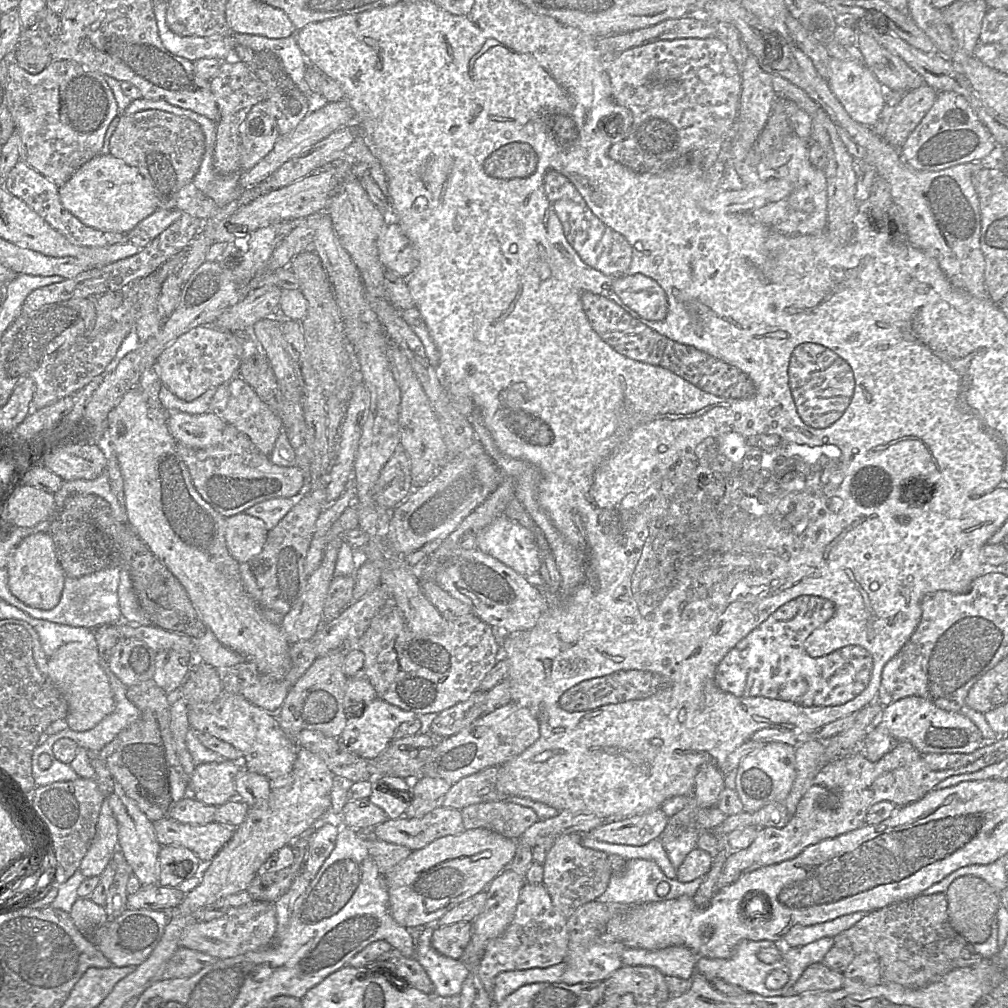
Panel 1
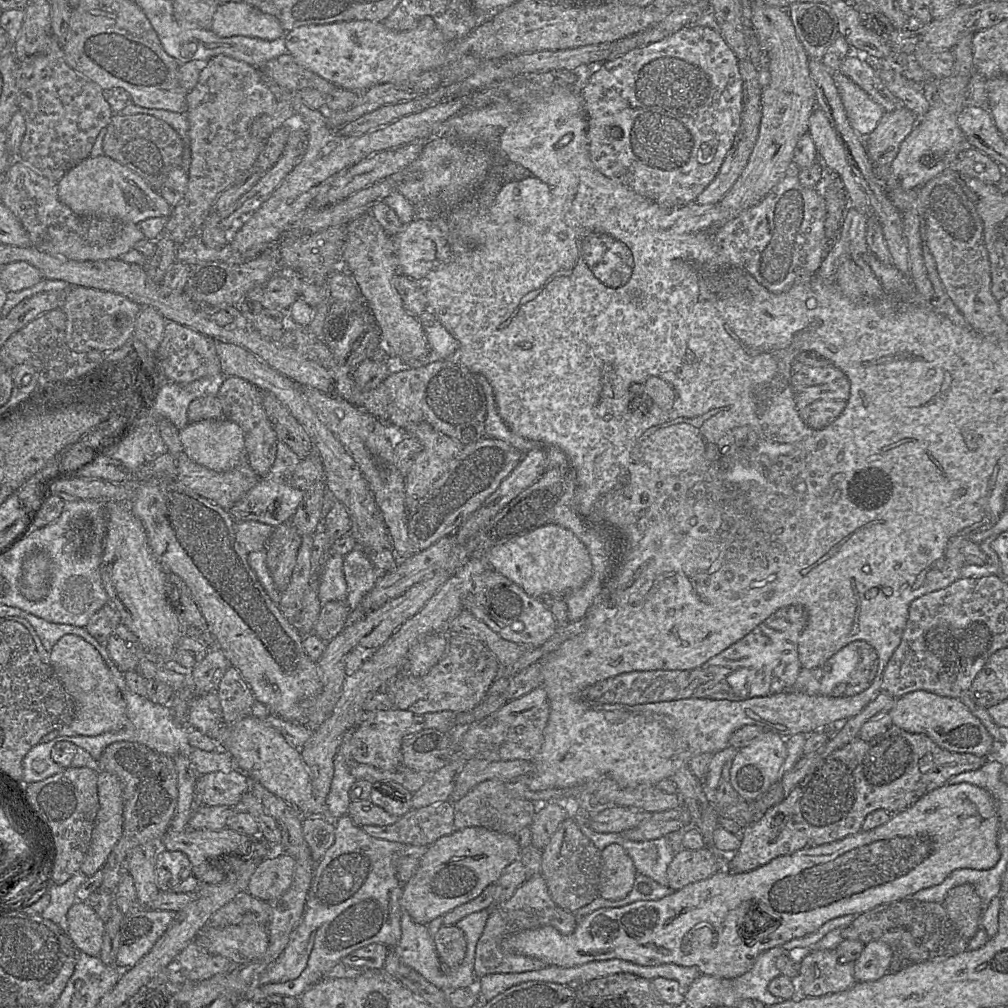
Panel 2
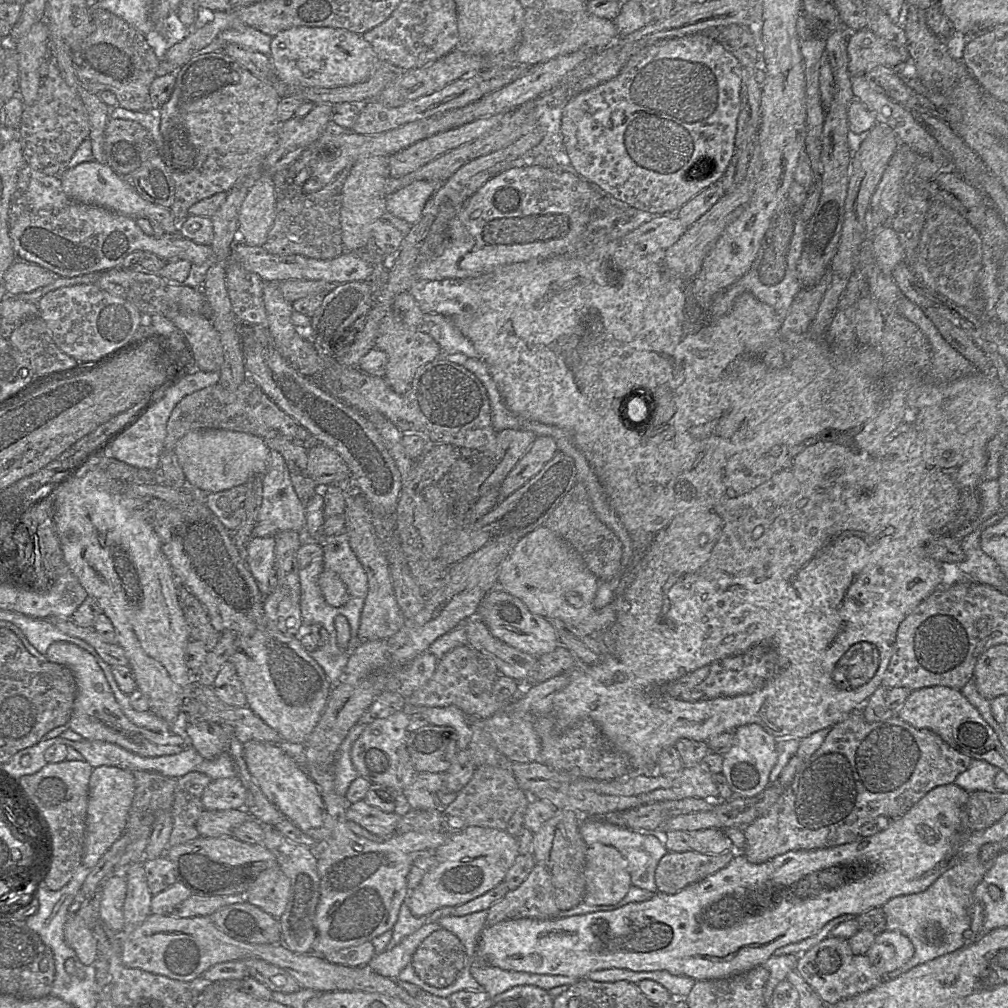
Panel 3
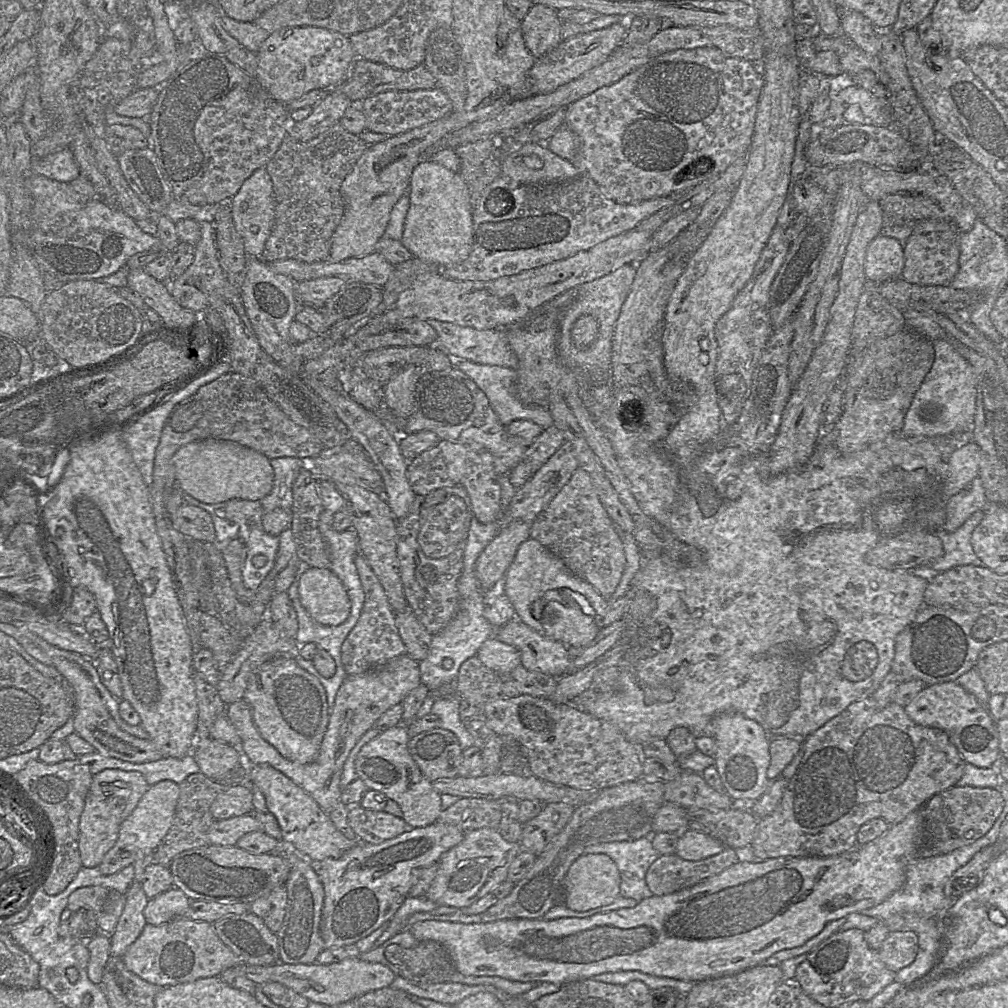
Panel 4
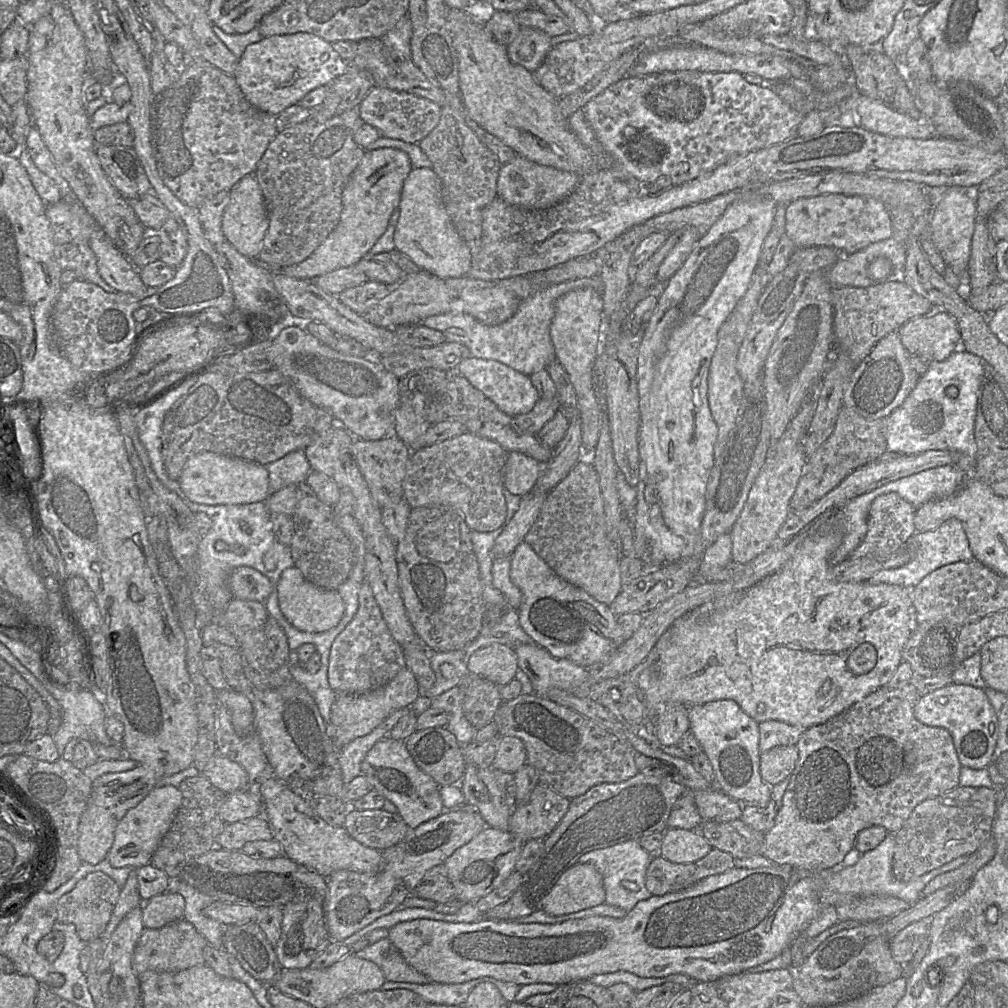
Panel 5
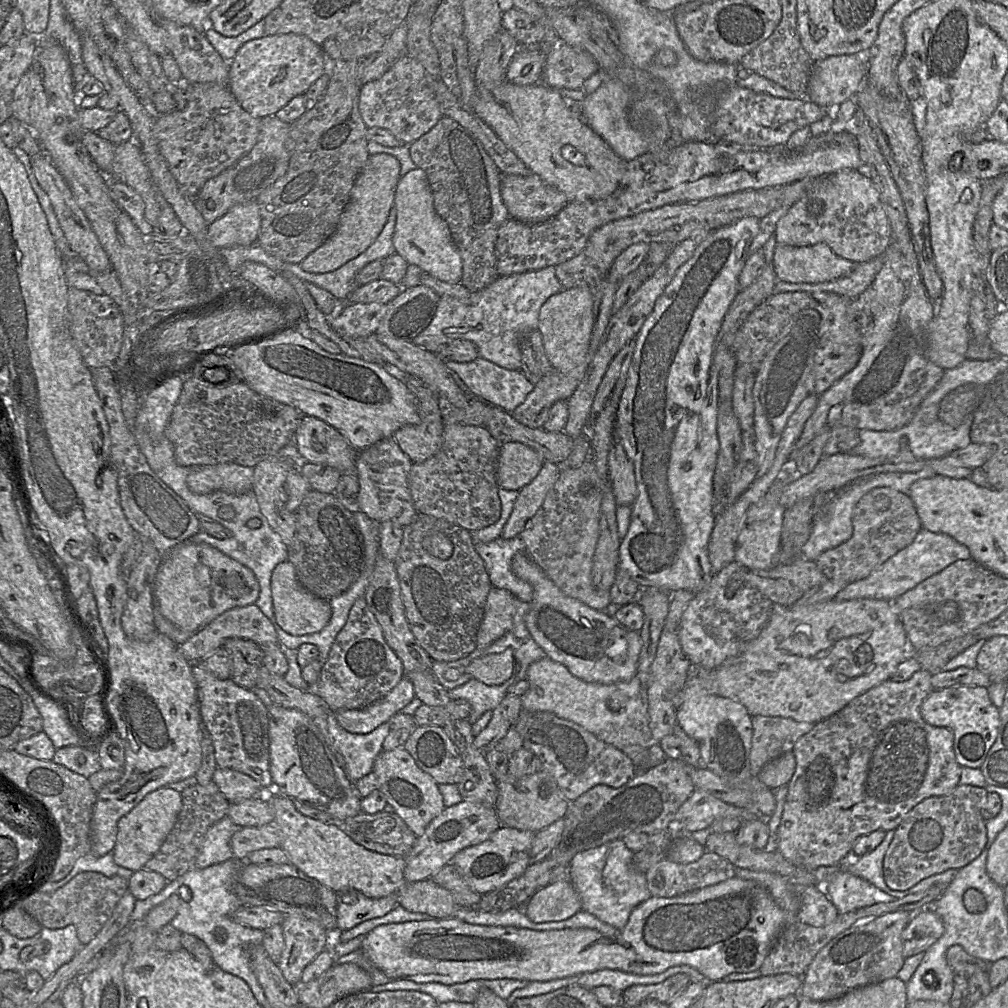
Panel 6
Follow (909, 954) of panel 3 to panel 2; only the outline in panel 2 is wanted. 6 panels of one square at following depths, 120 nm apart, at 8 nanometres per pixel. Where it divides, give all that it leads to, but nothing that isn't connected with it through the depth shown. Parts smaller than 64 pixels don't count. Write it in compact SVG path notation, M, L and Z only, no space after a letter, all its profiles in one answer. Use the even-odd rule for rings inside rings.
M871 941L865 945L860 957L854 962L857 982L875 981L889 972L893 951L883 941Z

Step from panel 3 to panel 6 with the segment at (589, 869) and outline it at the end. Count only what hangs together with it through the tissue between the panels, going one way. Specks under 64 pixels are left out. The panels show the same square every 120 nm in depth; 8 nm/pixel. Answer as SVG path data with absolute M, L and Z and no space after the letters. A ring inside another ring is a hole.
M570 880L538 889L522 908L535 923L563 921L582 910L581 900Z

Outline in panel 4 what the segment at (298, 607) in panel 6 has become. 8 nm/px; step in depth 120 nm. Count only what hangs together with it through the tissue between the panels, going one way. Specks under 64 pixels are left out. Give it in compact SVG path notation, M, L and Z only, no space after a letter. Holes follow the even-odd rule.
M330 568L305 571L298 578L298 594L311 618L322 625L340 625L350 613L347 591Z

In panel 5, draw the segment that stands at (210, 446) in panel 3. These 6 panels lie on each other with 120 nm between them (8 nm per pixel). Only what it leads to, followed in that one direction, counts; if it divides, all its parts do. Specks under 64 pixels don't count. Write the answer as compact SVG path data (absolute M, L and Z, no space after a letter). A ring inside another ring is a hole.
M199 452L185 463L179 484L193 502L205 505L266 502L270 496L270 478L266 466L214 452Z

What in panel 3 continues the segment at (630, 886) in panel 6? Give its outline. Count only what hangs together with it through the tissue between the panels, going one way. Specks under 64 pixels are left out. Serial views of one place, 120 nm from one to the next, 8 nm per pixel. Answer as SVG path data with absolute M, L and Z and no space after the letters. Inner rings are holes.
M581 817L579 829L586 844L592 846L601 843L615 847L628 862L632 885L654 894L659 892L655 883L655 870L661 858L668 853L661 834L635 832L607 823L600 818Z

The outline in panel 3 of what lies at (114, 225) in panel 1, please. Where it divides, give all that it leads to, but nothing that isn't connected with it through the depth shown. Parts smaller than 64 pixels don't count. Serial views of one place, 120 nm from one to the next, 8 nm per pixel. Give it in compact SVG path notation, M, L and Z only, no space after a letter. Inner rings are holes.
M97 161L81 163L66 169L61 175L65 194L73 201L83 204L102 206L118 214L132 218L156 219L168 234L180 233L170 208L159 206L145 200L128 179L117 174L109 165Z

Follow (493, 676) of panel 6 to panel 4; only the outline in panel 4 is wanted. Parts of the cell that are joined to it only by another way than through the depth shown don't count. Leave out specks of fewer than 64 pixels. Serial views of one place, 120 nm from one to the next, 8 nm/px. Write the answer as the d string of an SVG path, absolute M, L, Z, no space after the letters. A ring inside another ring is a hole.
M496 638L484 641L476 655L486 667L504 678L508 678L510 673L521 664L518 650Z

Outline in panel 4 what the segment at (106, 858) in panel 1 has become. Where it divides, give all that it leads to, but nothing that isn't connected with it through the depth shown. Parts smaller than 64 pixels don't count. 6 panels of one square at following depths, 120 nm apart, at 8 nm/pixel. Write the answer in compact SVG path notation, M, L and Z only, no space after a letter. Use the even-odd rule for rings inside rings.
M105 769L93 775L79 824L79 852L82 867L101 864L105 854L114 846L120 825L130 815L148 790L145 777L137 771Z

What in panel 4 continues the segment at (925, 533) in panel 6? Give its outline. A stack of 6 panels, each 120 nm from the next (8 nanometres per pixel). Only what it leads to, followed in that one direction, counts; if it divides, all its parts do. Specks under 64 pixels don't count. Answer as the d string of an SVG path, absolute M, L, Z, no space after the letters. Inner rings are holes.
M983 511L975 512L952 533L945 530L933 530L942 542L944 553L941 558L929 563L927 567L936 572L944 572L962 565L985 567L971 544L972 533L983 517Z

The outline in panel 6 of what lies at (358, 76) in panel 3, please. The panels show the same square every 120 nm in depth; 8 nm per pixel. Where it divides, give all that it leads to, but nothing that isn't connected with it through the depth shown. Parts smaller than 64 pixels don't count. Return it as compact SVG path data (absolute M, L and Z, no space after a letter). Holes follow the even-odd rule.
M294 33L264 35L243 44L229 62L228 88L241 107L256 118L275 116L291 99L305 94L309 87L328 72L329 60L321 45L304 35Z

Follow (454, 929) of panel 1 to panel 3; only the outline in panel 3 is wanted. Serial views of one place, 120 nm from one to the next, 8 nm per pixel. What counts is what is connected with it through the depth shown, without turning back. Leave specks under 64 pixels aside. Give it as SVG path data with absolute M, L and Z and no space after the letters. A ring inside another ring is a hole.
M437 930L417 947L411 965L422 981L436 988L445 988L465 967L464 947L450 931Z

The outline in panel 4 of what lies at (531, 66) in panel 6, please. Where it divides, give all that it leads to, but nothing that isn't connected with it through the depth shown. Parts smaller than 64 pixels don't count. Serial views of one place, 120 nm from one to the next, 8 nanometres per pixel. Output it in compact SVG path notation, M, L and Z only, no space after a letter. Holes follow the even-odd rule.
M533 4L521 21L524 43L530 54L539 59L562 41L562 21L555 9Z

